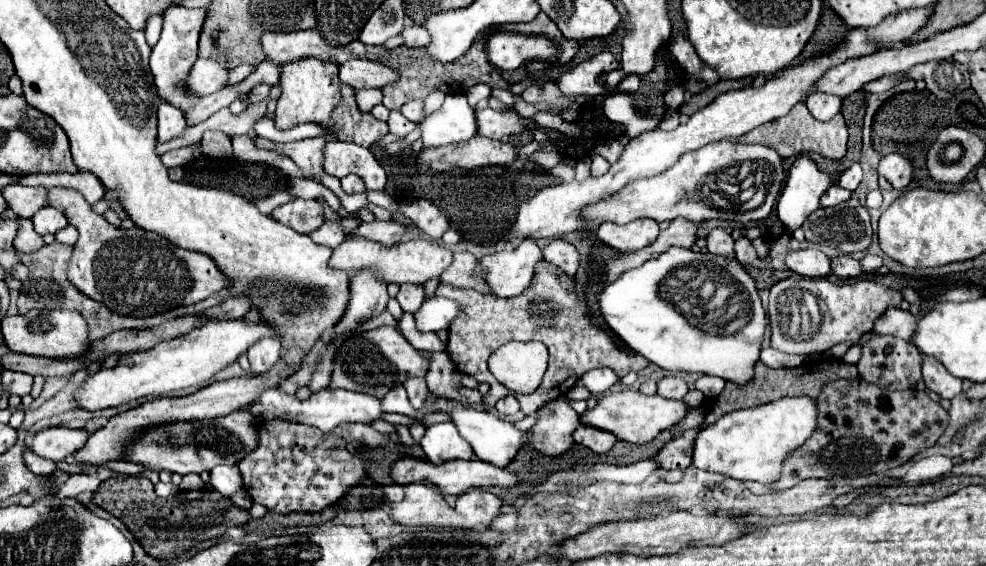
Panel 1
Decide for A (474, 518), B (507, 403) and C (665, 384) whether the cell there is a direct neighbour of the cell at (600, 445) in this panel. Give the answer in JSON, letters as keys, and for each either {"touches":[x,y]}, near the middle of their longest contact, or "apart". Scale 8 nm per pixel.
{"A":"apart","B":"apart","C":"apart"}

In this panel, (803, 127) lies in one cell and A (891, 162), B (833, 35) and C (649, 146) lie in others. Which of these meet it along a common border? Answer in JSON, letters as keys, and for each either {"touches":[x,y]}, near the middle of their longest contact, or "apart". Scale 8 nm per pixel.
{"A":"apart","B":"apart","C":{"touches":[769,121]}}

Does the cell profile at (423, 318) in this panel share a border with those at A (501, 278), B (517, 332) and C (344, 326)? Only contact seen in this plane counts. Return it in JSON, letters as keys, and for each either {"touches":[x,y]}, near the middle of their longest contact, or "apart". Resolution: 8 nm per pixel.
{"A":"apart","B":{"touches":[456,302]},"C":"apart"}

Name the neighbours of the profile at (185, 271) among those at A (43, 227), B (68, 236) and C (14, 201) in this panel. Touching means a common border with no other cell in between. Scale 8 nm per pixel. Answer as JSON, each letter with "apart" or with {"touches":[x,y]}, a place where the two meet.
{"A":{"touches":[60,211]},"B":{"touches":[77,231]},"C":{"touches":[47,197]}}

